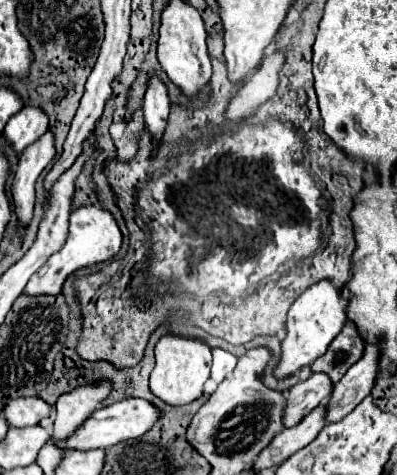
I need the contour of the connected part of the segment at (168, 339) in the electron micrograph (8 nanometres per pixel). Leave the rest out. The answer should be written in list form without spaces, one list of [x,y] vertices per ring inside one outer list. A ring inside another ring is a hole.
[[[163,334],[155,346],[155,368],[149,378],[151,392],[161,400],[183,406],[197,400],[203,394],[205,382],[211,370],[211,348],[201,338],[189,338],[179,334]]]

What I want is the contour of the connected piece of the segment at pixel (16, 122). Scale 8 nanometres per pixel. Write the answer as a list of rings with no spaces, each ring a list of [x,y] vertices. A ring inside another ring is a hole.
[[[27,106],[7,122],[3,136],[9,142],[11,150],[15,154],[21,154],[27,146],[37,142],[37,138],[41,138],[47,132],[47,128],[49,128],[49,120],[43,114],[43,110]]]

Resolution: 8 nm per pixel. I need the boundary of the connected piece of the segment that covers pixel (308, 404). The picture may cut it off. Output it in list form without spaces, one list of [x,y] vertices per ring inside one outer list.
[[[313,372],[305,382],[295,384],[287,396],[285,426],[287,428],[295,426],[305,414],[309,414],[321,402],[325,402],[331,392],[333,392],[333,382],[329,382],[329,376],[321,372]]]

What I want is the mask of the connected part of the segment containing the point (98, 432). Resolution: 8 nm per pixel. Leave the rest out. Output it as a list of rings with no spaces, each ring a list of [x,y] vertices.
[[[125,398],[121,402],[115,402],[111,406],[105,406],[105,408],[97,410],[95,414],[91,414],[89,420],[85,420],[85,424],[81,426],[81,430],[77,430],[73,434],[73,438],[61,442],[61,446],[63,448],[77,448],[77,450],[109,448],[109,446],[115,446],[117,442],[139,438],[141,434],[149,432],[161,420],[161,414],[163,412],[157,406],[153,406],[149,400],[143,400],[143,398]]]

